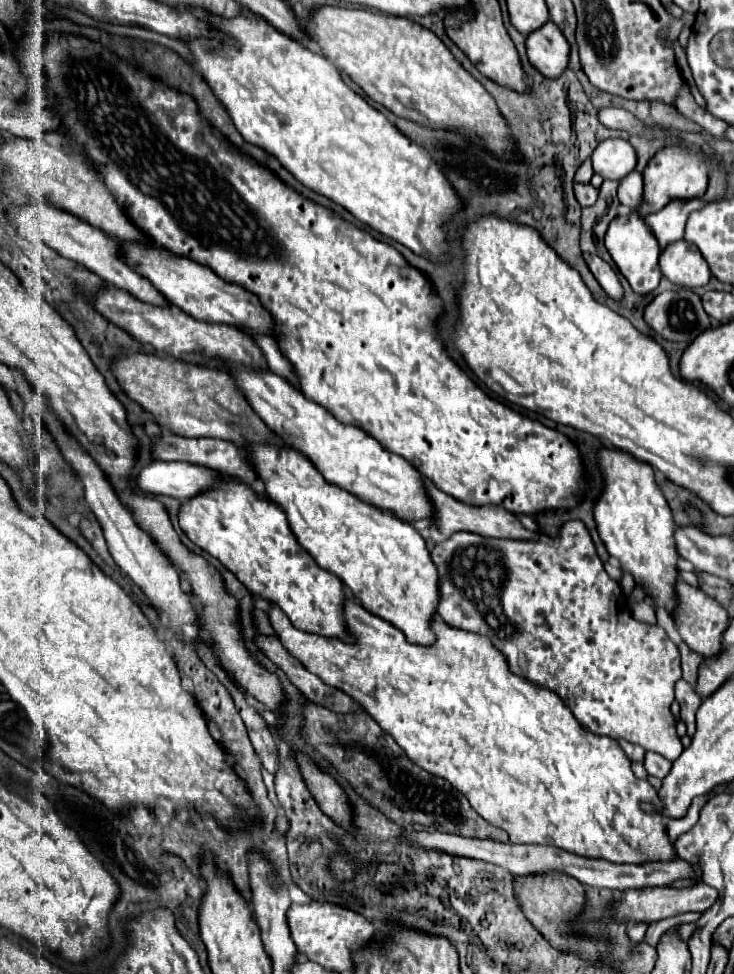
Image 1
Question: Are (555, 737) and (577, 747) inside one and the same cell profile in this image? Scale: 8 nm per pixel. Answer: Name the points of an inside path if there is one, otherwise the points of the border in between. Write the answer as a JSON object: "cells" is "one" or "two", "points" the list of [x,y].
{"cells":"one","points":[[559,746],[576,761]]}

